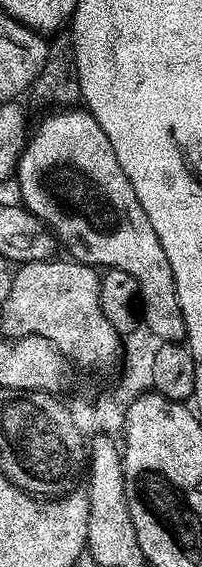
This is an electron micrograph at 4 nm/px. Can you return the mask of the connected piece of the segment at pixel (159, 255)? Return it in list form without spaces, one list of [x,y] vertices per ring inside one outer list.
[[[66,106],[51,112],[54,112],[51,116],[33,125],[18,163],[16,181],[22,195],[22,207],[46,224],[57,243],[70,251],[67,252],[69,259],[91,266],[102,264],[103,269],[124,270],[134,279],[138,286],[141,323],[155,336],[155,341],[167,344],[185,341],[186,323],[180,310],[176,278],[172,278],[168,254],[164,254],[164,246],[160,246],[160,238],[156,238],[156,230],[152,230],[152,222],[148,222],[148,214],[144,214],[140,198],[136,198],[136,190],[132,190],[132,182],[128,182],[128,174],[124,174],[124,166],[120,166],[116,158],[116,150],[112,150],[108,134],[100,130],[100,122],[96,122],[94,115],[81,107]]]

